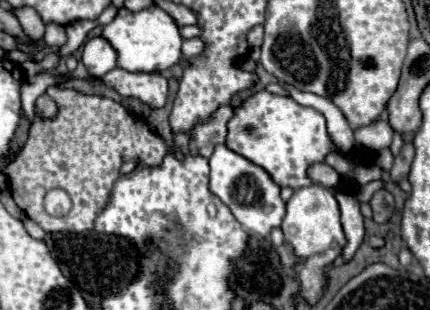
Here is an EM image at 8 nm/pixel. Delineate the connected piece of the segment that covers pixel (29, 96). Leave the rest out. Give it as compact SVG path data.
M38 73L36 79L28 79L22 89L20 89L20 97L22 97L22 109L26 111L28 119L32 121L32 111L34 111L34 103L40 95L46 93L48 87L52 85L58 85L58 83L64 83L68 81L70 77L66 75L52 75L52 73Z

